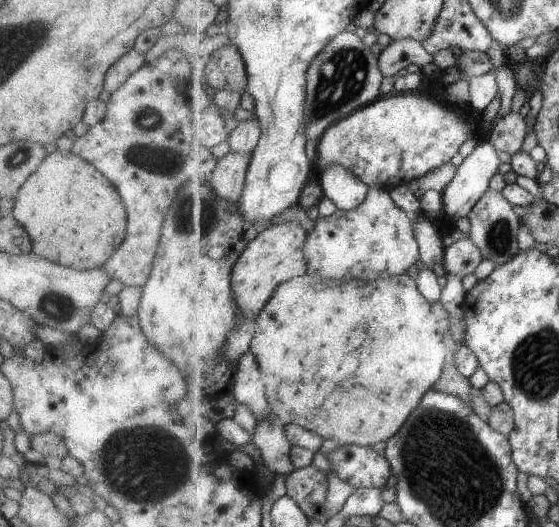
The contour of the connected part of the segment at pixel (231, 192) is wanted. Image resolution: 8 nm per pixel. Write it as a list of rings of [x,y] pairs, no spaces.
[[[222,150],[216,170],[209,180],[208,187],[220,197],[240,205],[244,193],[248,168],[251,167],[254,152],[241,153]]]

